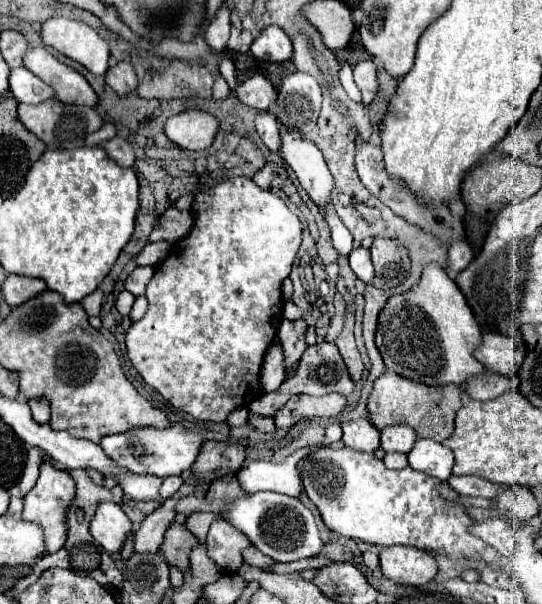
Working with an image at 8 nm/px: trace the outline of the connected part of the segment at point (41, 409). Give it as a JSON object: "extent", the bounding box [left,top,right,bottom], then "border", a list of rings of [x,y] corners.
{"extent":[28,400,50,424],"border":[[[28,400],[30,408],[32,408],[32,418],[38,424],[48,424],[50,422],[50,404],[48,400]]]}

